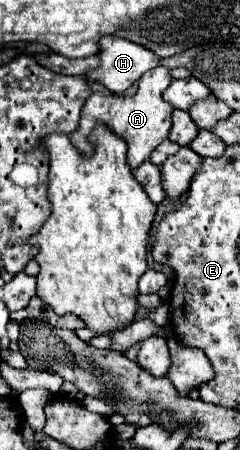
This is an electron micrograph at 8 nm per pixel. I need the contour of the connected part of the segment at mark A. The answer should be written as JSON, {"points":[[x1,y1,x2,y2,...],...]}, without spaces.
{"points":[[157,66,153,68,151,72,145,72,143,74,143,80,139,82,137,86,137,92,131,96,131,94,113,94,113,96,107,96,107,94,101,94,101,92,95,92,87,98,83,110,81,110,81,124,79,124,79,130,75,130,71,134,71,142,83,150,83,154,89,154,91,152,91,144,87,142,87,136,91,132,91,128,101,120,103,124,111,126,111,130,115,130,115,134,119,134,121,138,125,138,127,146,129,146,129,152,127,152,127,164,131,168,137,168,141,162,145,162,151,152,169,136,169,130,171,130,171,112,173,112,173,106,169,102,163,100,163,92,169,88,169,84,173,82,173,76,169,72,169,68,165,66]]}

